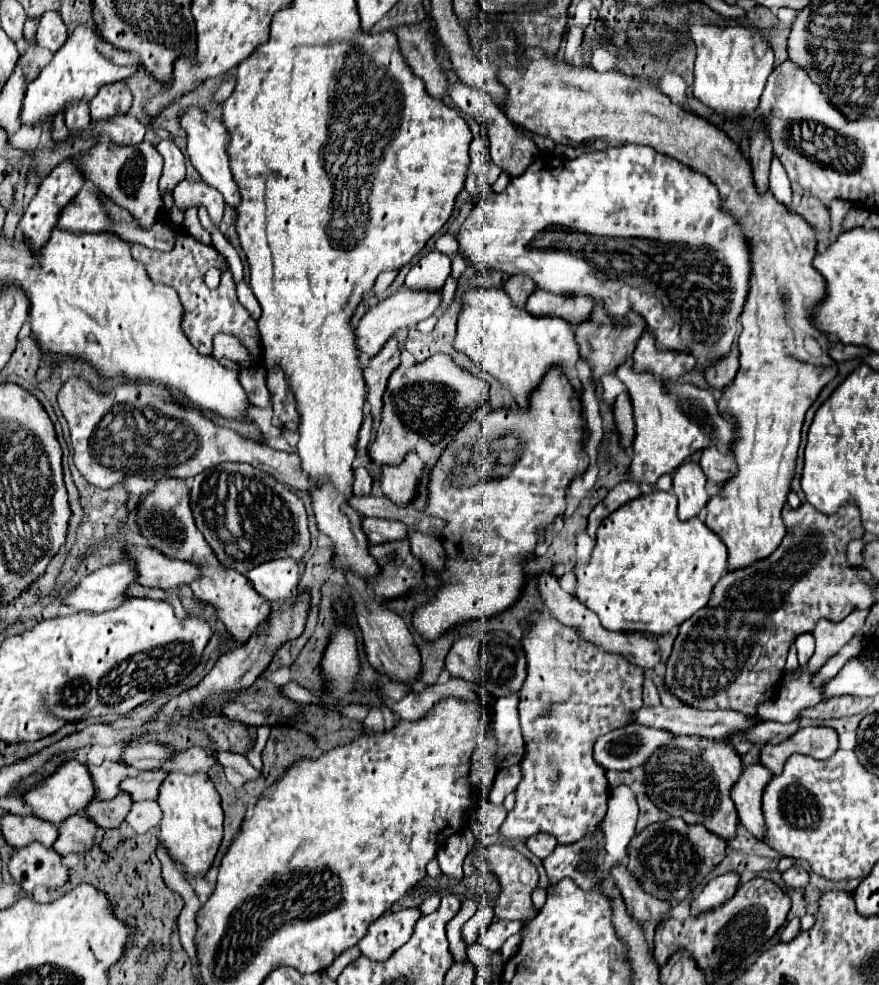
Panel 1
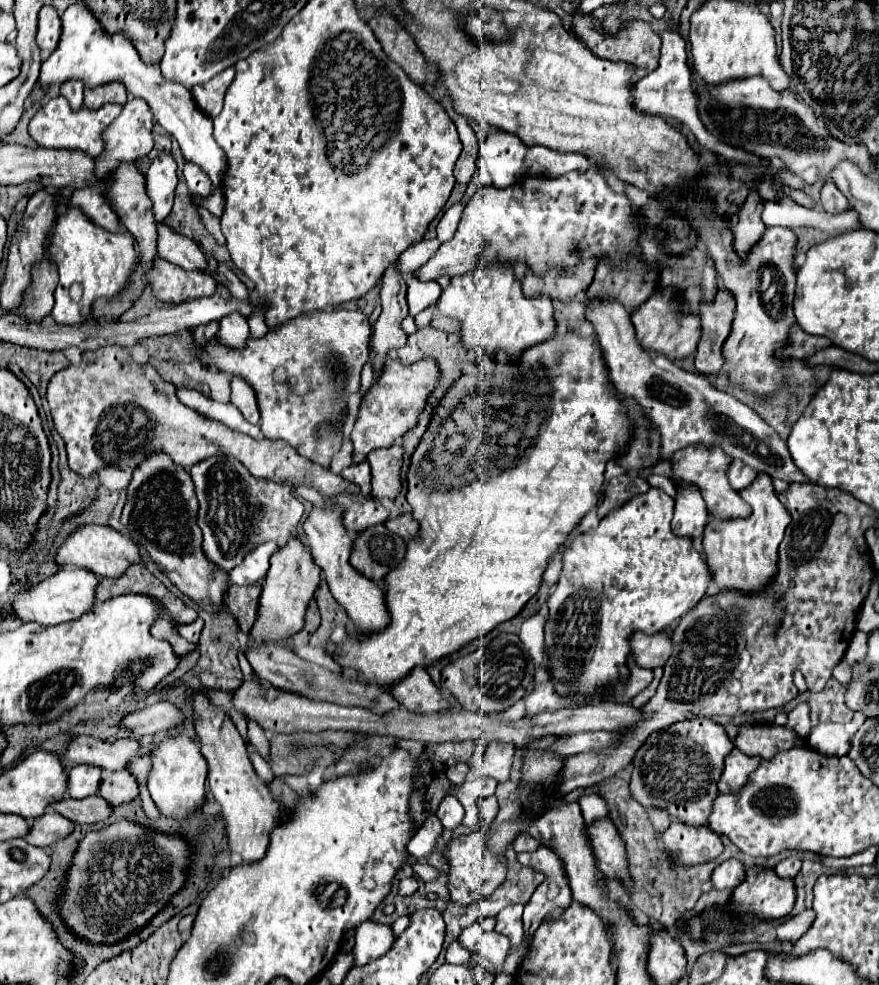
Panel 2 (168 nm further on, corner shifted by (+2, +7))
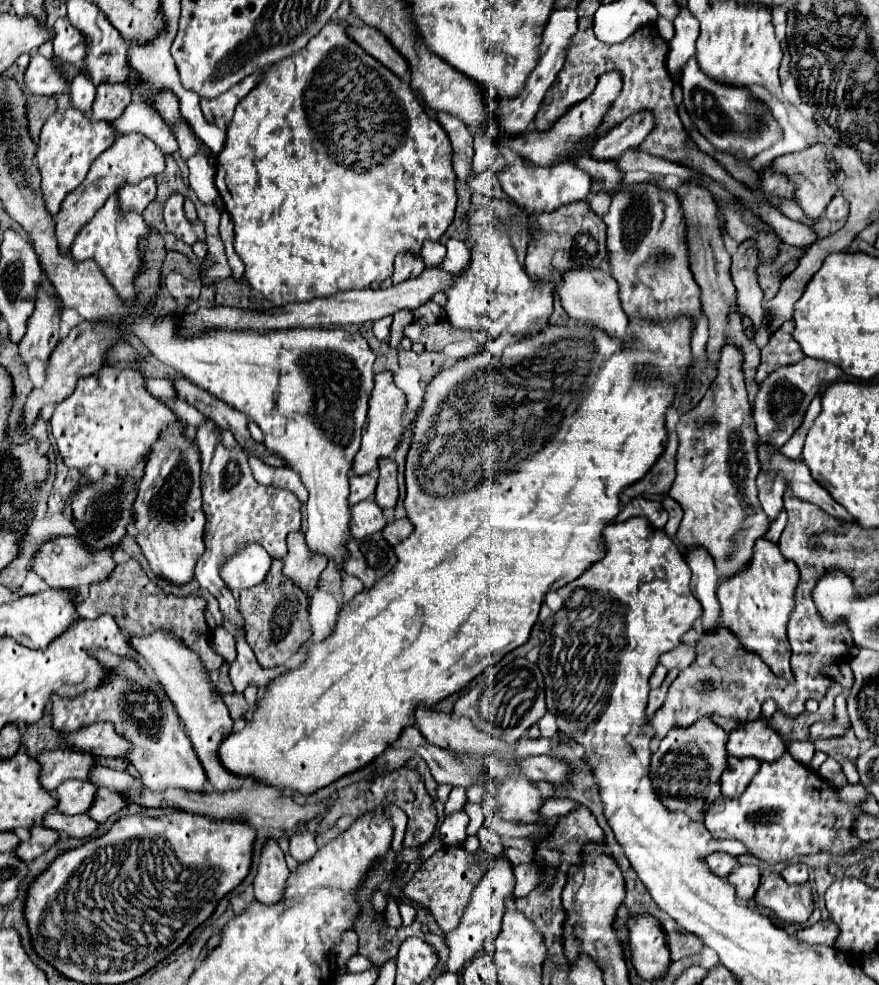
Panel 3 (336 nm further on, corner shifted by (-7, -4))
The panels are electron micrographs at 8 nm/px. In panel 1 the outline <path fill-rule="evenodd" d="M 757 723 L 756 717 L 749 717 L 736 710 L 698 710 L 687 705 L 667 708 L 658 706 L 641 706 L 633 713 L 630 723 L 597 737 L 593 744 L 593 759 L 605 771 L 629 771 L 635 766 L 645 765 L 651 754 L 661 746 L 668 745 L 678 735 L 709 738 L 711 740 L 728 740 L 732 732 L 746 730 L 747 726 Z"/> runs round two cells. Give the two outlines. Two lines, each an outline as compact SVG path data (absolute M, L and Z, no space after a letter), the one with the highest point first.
M687 705L681 707L667 708L658 706L641 706L633 713L630 723L637 723L640 726L653 727L661 730L667 730L675 735L688 735L694 737L709 738L711 740L728 740L732 732L746 730L747 726L757 723L756 717L749 717L736 712L736 710L698 710Z
M627 723L597 737L593 744L593 759L605 771L629 771L645 765L655 750L668 745L676 736L667 730Z

